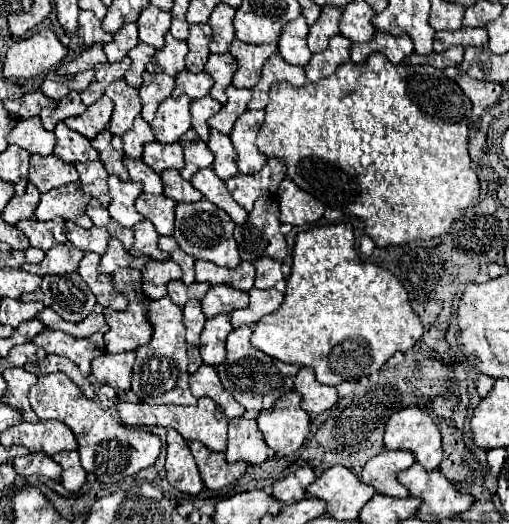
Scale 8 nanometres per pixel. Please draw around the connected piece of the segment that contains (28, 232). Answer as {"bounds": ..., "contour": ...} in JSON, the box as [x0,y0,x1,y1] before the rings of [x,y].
{"bounds":[17,218,67,250],"contour":[[[35,218],[21,220],[21,222],[17,222],[17,228],[29,238],[31,246],[43,248],[43,250],[49,250],[67,240],[63,220],[51,220],[51,222],[39,222]]]}

